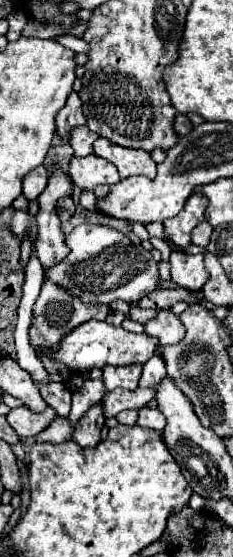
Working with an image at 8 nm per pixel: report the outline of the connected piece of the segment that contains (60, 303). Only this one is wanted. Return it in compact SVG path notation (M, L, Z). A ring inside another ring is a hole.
M44 282L42 292L34 304L34 318L30 326L30 344L34 350L40 350L40 346L56 346L64 334L68 334L72 328L80 326L86 320L106 320L110 308L104 304L84 304L78 298L72 298L66 290L62 290L54 282Z

